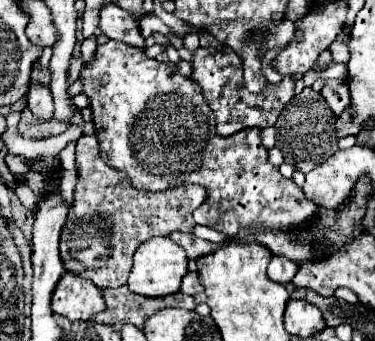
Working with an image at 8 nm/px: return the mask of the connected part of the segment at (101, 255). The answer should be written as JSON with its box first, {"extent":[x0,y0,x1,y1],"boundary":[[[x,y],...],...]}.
{"extent":[60,138,206,288],"boundary":[[[80,138],[76,142],[76,172],[78,172],[78,182],[74,188],[74,202],[70,204],[68,218],[60,236],[60,258],[68,272],[92,280],[98,288],[118,288],[126,284],[128,272],[132,268],[132,254],[142,242],[154,236],[168,236],[174,230],[190,232],[194,226],[192,212],[206,198],[204,188],[198,184],[182,184],[162,192],[136,190],[132,184],[128,184],[122,172],[116,172],[114,168],[106,166],[100,160],[96,138]]]}

